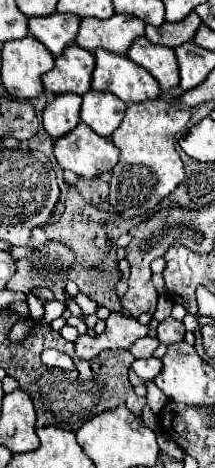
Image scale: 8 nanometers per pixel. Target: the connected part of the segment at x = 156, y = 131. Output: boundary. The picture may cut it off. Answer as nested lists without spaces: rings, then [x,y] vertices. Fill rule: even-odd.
[[[151,99],[129,105],[121,125],[113,131],[111,141],[119,147],[119,163],[111,171],[109,203],[125,219],[145,215],[157,207],[185,177],[183,163],[175,151],[175,135],[189,123],[191,109],[173,101]]]

